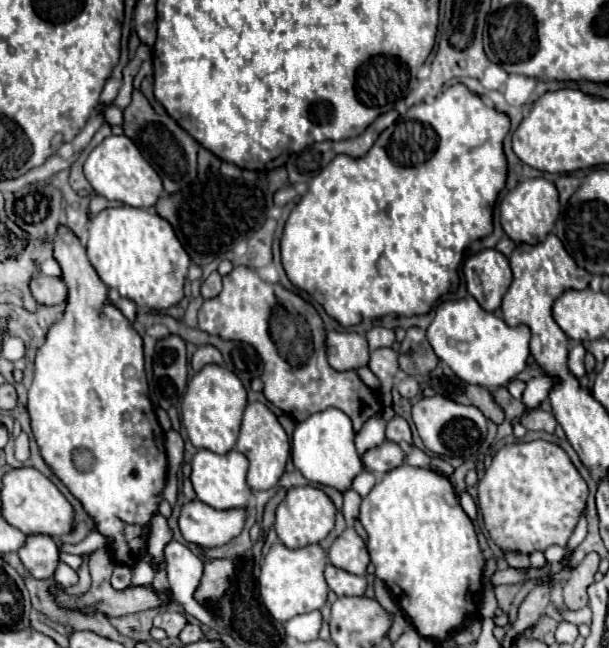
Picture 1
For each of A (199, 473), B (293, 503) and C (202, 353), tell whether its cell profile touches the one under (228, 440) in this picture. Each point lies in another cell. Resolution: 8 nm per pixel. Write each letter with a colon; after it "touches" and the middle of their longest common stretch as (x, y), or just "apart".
A: touches (216, 452)
B: apart
C: touches (209, 364)

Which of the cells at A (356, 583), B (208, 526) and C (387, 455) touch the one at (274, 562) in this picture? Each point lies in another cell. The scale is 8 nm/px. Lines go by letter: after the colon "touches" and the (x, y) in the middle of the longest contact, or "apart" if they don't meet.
A: touches (325, 579)
B: apart
C: apart

